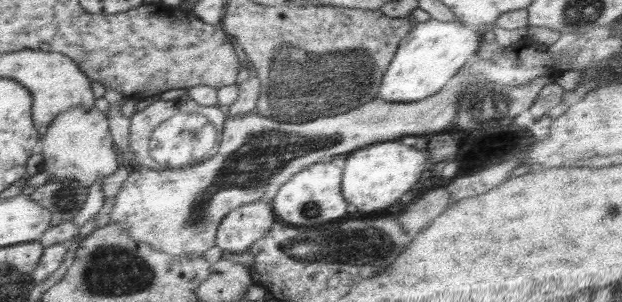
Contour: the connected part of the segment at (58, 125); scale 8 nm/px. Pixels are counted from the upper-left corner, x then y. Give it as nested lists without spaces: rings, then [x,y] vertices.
[[[72,107],[63,111],[47,128],[45,134],[40,136],[36,150],[41,150],[43,162],[39,170],[49,172],[49,179],[63,181],[63,179],[77,180],[79,184],[91,187],[95,180],[105,179],[115,173],[121,166],[117,149],[111,137],[107,119],[94,107]]]

